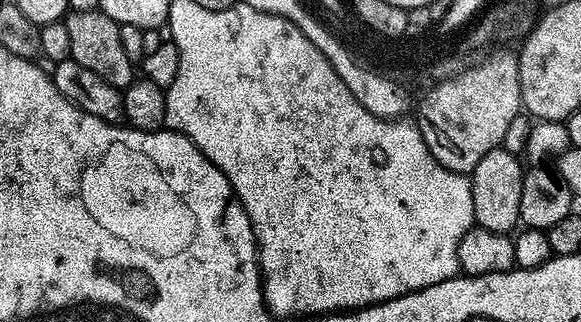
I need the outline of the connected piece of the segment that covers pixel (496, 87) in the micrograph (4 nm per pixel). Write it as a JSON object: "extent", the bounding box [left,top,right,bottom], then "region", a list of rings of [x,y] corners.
{"extent":[419,56,522,174],"region":[[[497,56],[478,68],[470,67],[463,74],[462,80],[456,77],[447,78],[436,85],[428,93],[429,97],[421,104],[421,120],[419,127],[433,157],[449,169],[450,172],[462,174],[472,173],[475,167],[491,150],[502,147],[506,143],[505,135],[516,116],[522,115],[521,79],[519,78],[518,57]]]}

